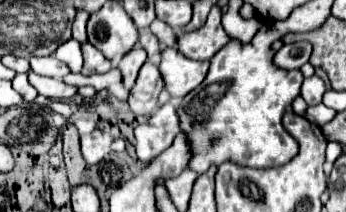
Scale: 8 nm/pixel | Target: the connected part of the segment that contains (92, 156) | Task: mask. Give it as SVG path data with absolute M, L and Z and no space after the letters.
M94 129L88 135L80 135L82 143L82 155L88 165L94 165L106 157L106 147L104 147L104 137L100 129Z

